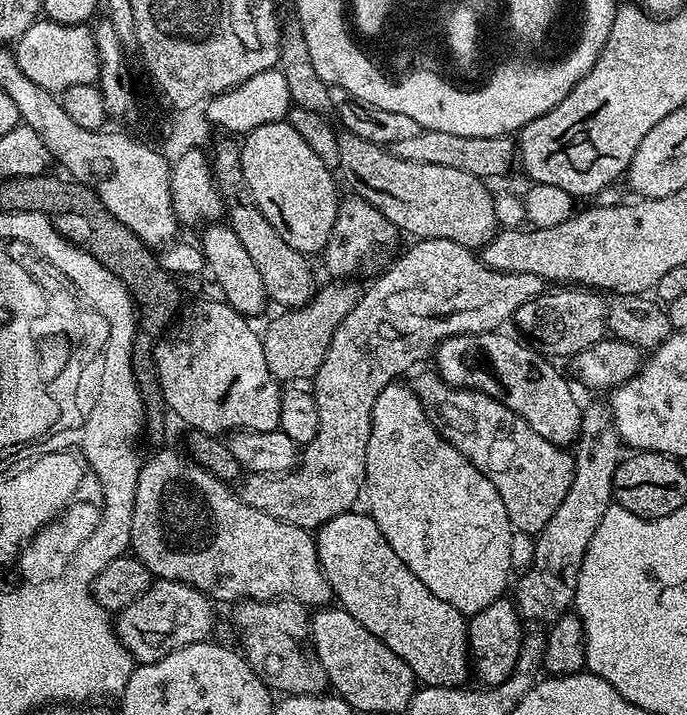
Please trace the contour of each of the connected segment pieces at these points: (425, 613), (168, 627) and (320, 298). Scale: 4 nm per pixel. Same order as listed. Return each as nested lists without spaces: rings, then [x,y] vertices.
[[[353,510],[330,518],[330,522],[318,529],[314,539],[324,577],[328,579],[339,607],[345,608],[359,624],[366,626],[374,638],[390,646],[390,650],[394,650],[394,654],[398,654],[398,658],[410,666],[421,685],[430,688],[459,688],[469,683],[468,620],[458,610],[454,610],[450,602],[442,602],[438,594],[430,594],[430,590],[426,590],[426,586],[422,586],[422,582],[410,574],[406,562],[402,562],[402,558],[390,550],[390,542],[386,542],[382,530],[378,530],[367,511]]]
[[[156,578],[142,598],[134,598],[130,606],[115,613],[116,637],[136,664],[158,662],[158,658],[166,658],[166,654],[182,646],[205,643],[216,624],[216,612],[212,608],[215,608],[213,601],[194,585]]]
[[[337,281],[328,282],[324,287],[319,287],[312,296],[310,303],[300,308],[293,308],[281,311],[280,316],[276,317],[261,333],[263,342],[263,353],[266,359],[267,369],[272,375],[280,376],[281,381],[286,384],[311,381],[317,374],[322,362],[325,360],[326,350],[329,348],[330,339],[332,339],[334,330],[341,324],[346,314],[353,309],[359,300],[359,287],[352,285],[352,282]]]

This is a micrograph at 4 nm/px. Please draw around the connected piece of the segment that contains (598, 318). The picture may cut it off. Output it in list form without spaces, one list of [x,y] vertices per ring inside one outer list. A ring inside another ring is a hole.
[[[564,286],[561,292],[545,291],[544,295],[518,306],[514,317],[515,331],[536,351],[549,358],[571,358],[605,339],[608,332],[608,305],[599,291],[584,286]]]

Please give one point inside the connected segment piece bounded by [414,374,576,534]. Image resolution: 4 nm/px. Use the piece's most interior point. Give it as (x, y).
(531, 475)

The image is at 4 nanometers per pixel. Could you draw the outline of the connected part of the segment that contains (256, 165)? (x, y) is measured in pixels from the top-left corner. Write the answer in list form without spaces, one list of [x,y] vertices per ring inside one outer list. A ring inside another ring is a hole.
[[[287,119],[258,126],[243,137],[240,161],[250,194],[254,202],[258,202],[258,210],[266,214],[270,226],[274,226],[294,250],[305,254],[323,253],[341,197],[336,196],[333,169],[326,167],[322,158],[306,146],[302,134],[298,134]]]

